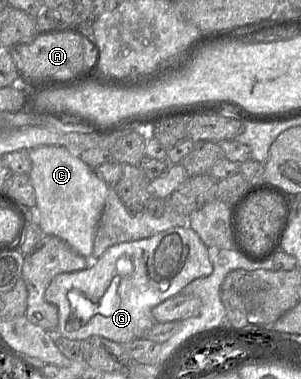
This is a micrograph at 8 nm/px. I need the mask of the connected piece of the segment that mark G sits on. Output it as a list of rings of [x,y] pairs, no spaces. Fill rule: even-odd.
[[[188,225],[150,238],[109,247],[84,270],[57,275],[44,298],[58,308],[55,336],[84,341],[99,336],[118,344],[143,338],[156,324],[152,309],[174,297],[193,280],[211,275],[209,249]]]

